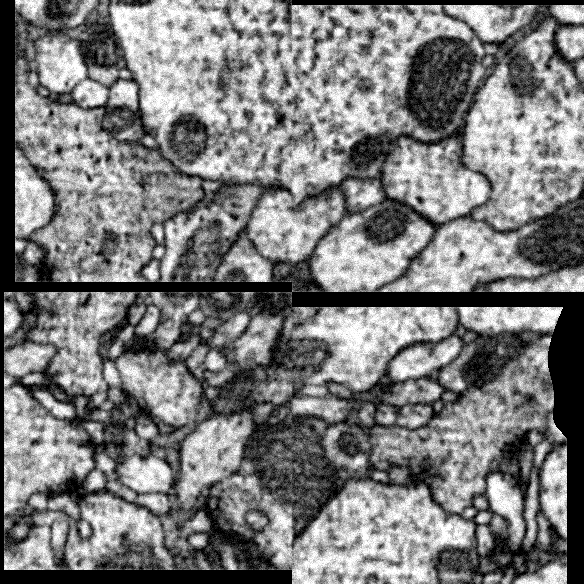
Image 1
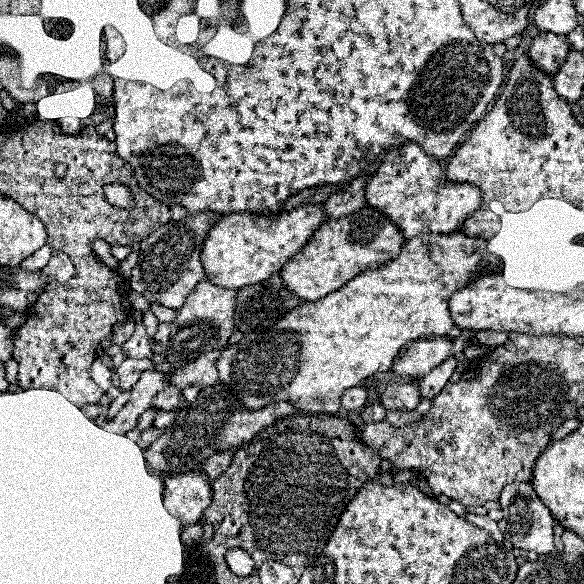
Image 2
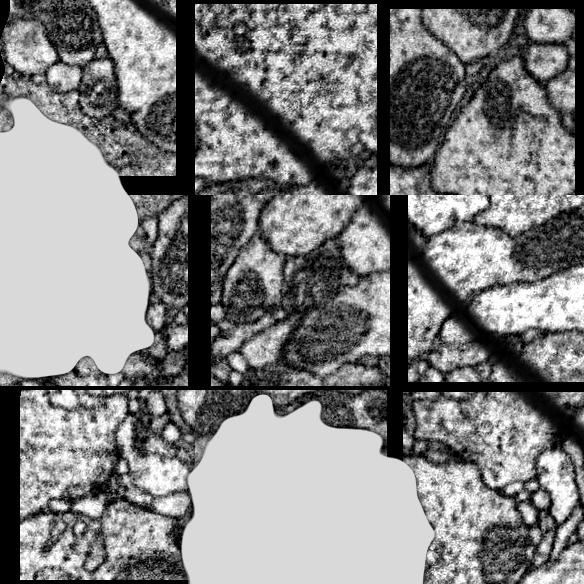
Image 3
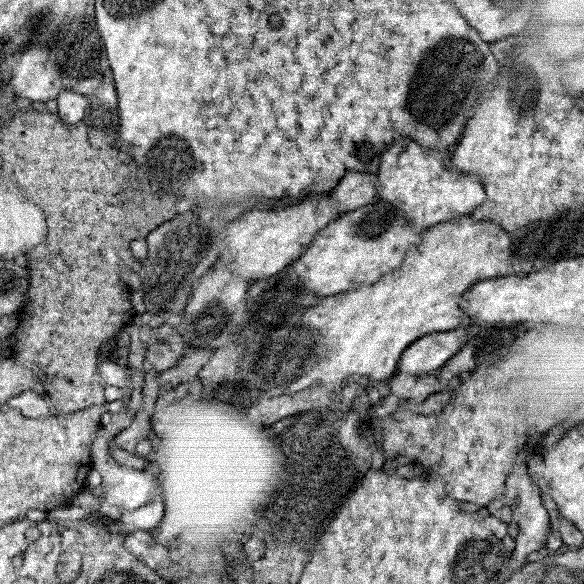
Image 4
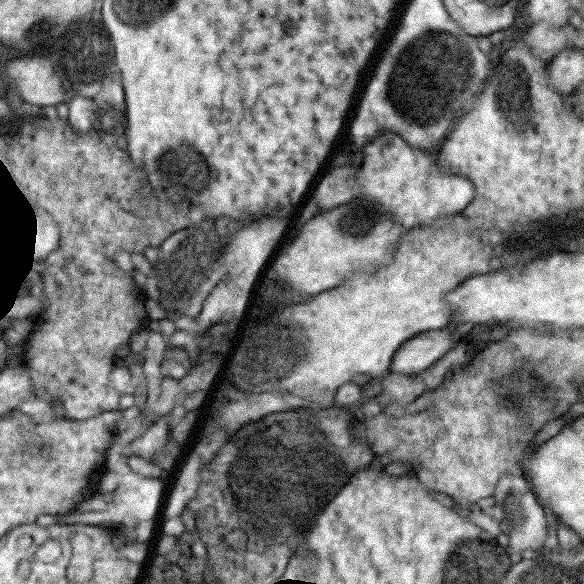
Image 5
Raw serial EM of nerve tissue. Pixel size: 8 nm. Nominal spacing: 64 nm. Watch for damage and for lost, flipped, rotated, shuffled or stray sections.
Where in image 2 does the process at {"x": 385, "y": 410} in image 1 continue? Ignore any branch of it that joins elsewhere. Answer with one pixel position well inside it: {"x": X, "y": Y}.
{"x": 375, "y": 412}

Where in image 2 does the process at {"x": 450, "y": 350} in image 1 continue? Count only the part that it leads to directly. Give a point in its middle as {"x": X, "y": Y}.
{"x": 419, "y": 358}

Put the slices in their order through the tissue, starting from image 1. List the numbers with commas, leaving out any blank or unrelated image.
1, 3, 4, 5, 2

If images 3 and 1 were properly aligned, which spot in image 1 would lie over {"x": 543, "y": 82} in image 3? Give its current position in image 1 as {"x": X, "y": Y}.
{"x": 565, "y": 65}

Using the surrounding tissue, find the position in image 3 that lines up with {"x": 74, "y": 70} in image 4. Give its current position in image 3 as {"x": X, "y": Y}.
{"x": 63, "y": 42}

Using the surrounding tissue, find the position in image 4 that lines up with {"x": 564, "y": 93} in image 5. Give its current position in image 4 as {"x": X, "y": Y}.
{"x": 573, "y": 97}

